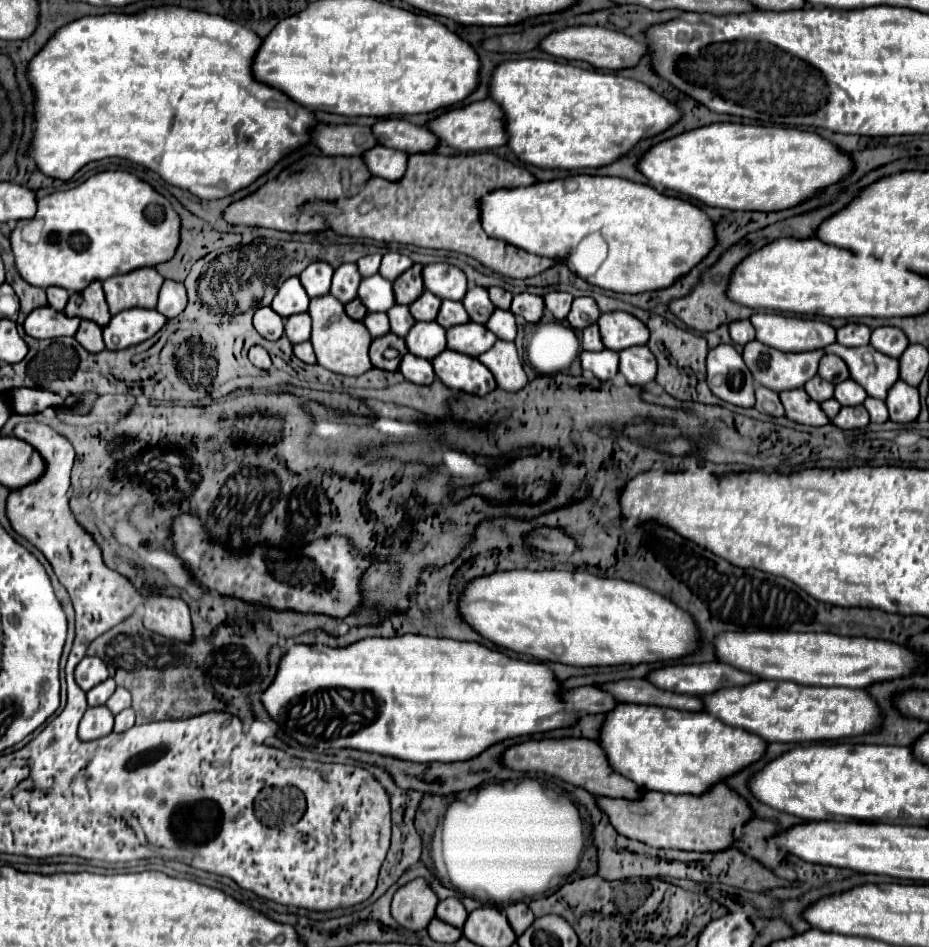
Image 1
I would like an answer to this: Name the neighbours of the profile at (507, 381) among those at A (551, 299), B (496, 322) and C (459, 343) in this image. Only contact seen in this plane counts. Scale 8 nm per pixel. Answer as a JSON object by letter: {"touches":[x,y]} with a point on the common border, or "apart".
{"A":"apart","B":{"touches":[505,340]},"C":{"touches":[487,350]}}

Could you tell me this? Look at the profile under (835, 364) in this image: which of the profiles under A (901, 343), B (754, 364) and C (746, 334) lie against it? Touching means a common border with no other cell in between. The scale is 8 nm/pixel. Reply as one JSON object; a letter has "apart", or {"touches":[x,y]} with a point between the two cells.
{"A":"apart","B":{"touches":[819,363]},"C":"apart"}

